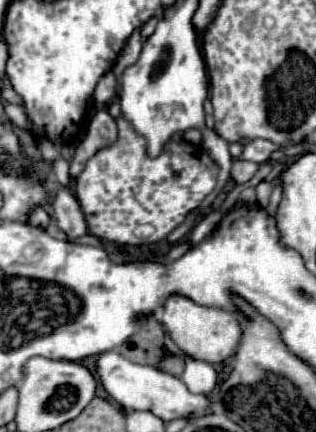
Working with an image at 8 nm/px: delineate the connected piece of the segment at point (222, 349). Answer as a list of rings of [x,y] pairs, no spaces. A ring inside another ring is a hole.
[[[171,296],[163,306],[163,328],[169,338],[179,346],[179,350],[193,360],[221,364],[239,348],[243,330],[239,326],[239,318],[221,308],[207,308],[191,302],[183,296]]]

